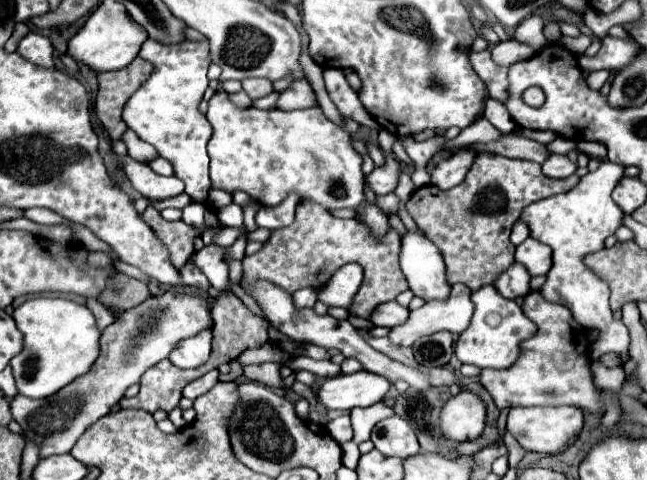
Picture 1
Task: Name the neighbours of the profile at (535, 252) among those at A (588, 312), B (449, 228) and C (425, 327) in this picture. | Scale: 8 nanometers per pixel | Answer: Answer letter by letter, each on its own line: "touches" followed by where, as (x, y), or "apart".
A: touches (550, 249)
B: touches (514, 254)
C: apart

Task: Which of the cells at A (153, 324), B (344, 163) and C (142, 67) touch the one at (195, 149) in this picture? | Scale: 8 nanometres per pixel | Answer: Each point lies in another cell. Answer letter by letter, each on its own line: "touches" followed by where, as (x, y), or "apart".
A: apart
B: touches (207, 150)
C: touches (137, 89)

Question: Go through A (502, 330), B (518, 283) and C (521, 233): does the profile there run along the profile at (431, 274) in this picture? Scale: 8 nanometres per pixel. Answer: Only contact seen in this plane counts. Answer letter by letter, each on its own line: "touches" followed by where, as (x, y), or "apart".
A: apart
B: apart
C: apart

